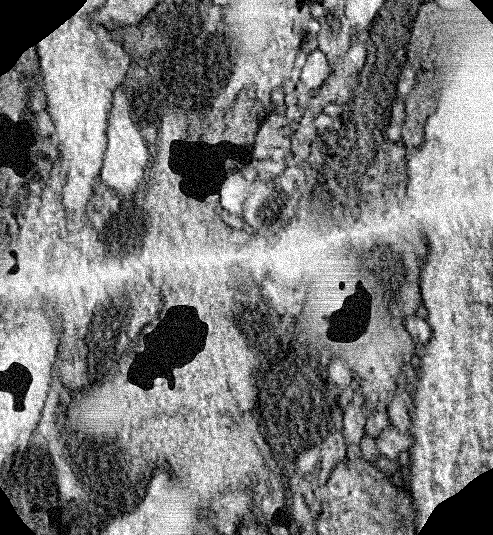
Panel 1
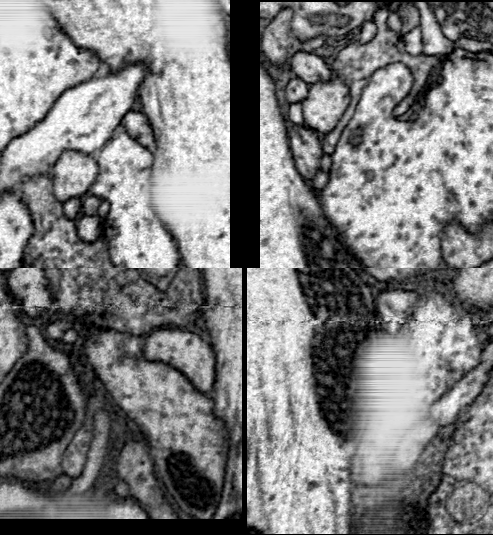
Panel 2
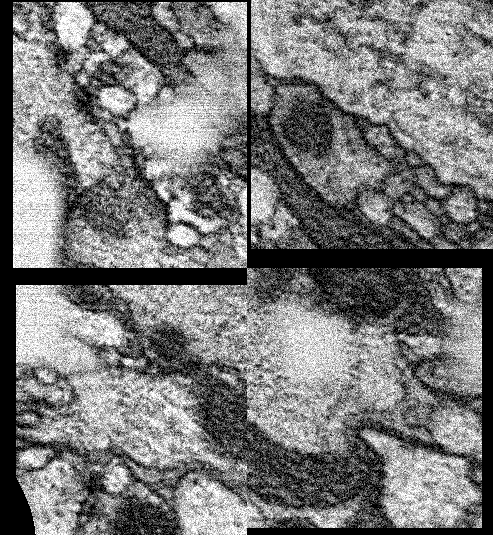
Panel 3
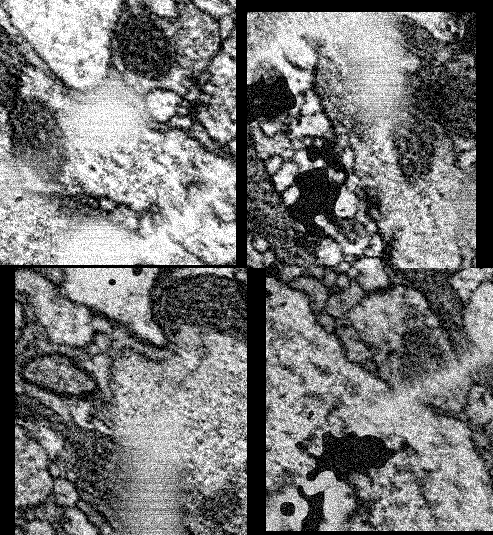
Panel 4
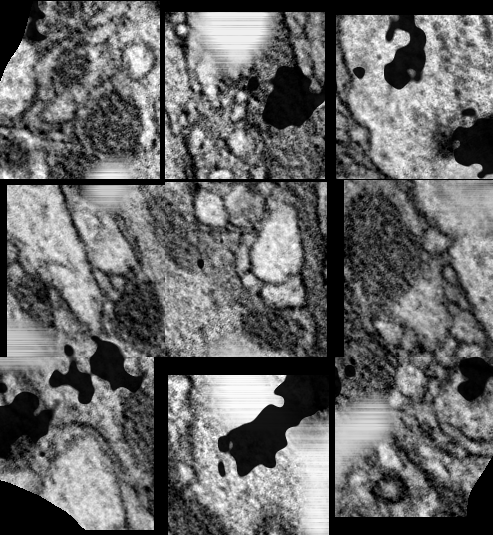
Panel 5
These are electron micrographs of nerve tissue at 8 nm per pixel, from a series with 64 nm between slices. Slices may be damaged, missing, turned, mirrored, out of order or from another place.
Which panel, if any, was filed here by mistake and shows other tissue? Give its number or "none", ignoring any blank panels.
2

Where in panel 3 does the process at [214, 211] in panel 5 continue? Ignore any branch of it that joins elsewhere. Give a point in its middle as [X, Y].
[180, 234]

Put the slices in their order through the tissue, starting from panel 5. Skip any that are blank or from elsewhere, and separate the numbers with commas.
5, 1, 4, 3

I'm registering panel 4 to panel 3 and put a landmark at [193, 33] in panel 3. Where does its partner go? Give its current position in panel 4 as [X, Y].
[252, 252]

